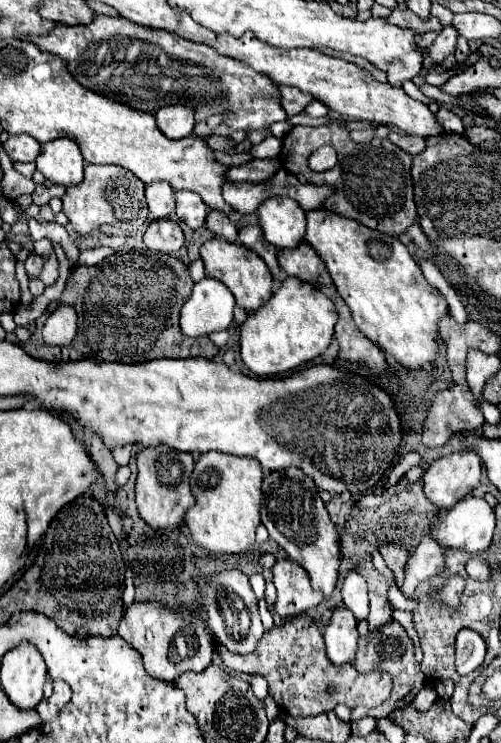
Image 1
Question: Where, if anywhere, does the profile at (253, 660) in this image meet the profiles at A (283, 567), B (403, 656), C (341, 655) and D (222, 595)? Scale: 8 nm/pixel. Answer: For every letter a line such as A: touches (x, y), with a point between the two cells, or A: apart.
A: touches (297, 614)
B: touches (376, 670)
C: touches (326, 651)
D: touches (238, 653)

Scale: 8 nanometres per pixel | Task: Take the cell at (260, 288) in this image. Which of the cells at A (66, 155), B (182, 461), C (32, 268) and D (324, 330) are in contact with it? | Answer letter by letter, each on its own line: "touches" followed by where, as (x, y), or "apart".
A: apart
B: apart
C: apart
D: touches (266, 301)

